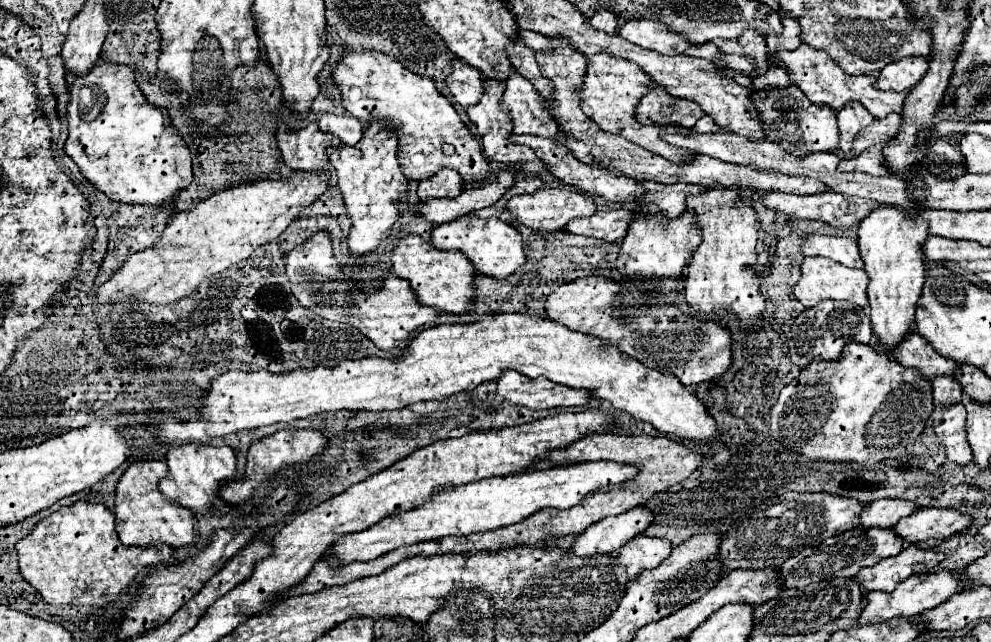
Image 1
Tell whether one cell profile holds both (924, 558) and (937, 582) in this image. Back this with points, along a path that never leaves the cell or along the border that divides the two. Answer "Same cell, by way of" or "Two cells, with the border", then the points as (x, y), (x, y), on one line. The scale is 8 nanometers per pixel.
Two cells, with the border (865, 594), (872, 591), (883, 591), (886, 593), (891, 593), (902, 581), (905, 581), (908, 577), (911, 577), (915, 574), (927, 572)

